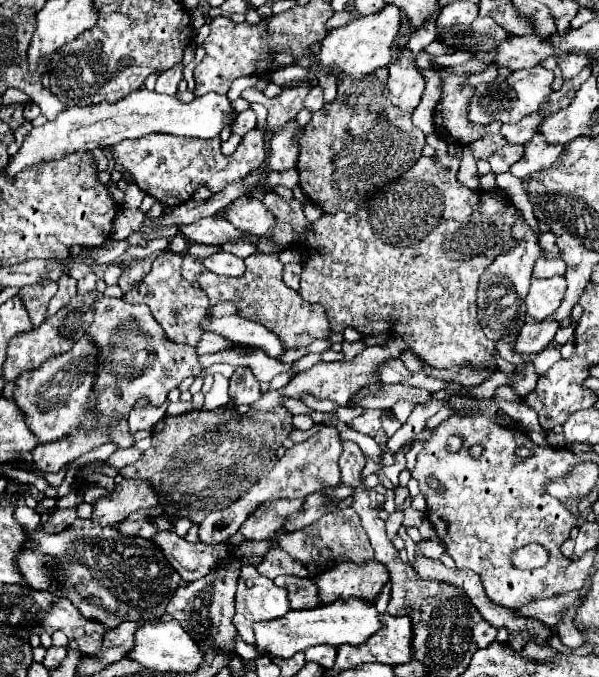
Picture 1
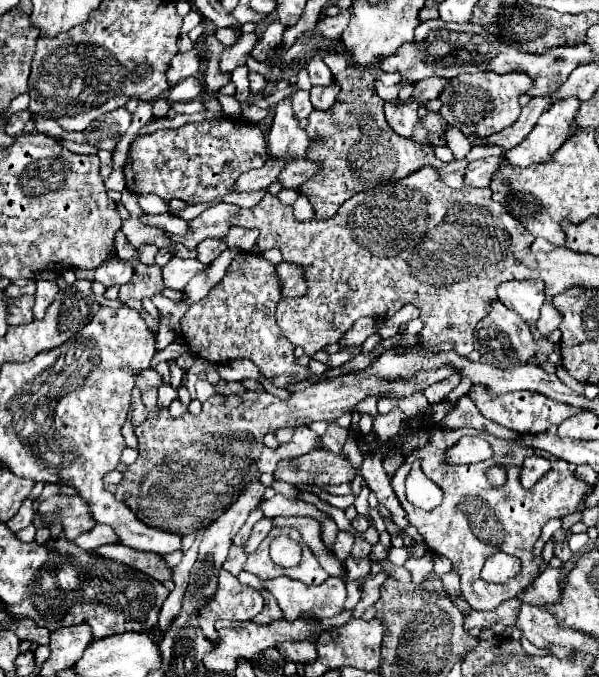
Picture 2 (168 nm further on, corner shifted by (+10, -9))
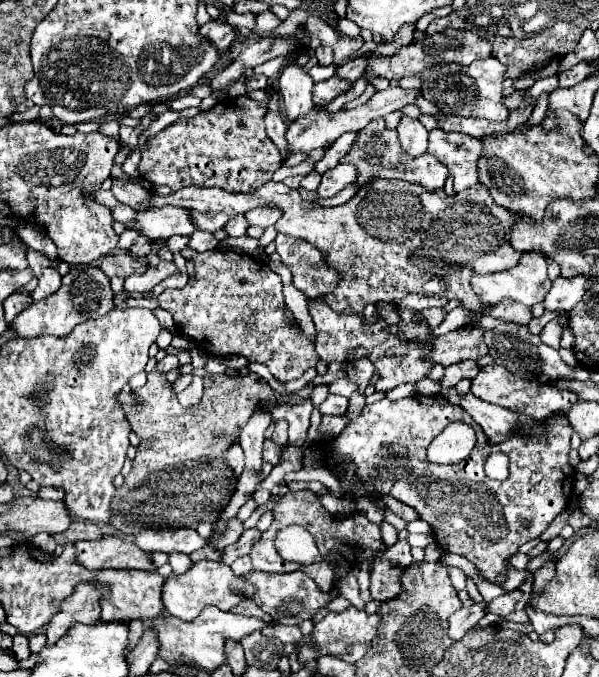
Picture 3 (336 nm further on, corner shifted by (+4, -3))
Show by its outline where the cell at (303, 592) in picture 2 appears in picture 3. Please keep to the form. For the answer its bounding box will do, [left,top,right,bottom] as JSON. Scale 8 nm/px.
[244,570,330,626]

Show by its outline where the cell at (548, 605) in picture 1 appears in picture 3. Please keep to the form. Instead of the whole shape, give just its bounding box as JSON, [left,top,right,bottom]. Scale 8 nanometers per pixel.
[448,602,484,640]

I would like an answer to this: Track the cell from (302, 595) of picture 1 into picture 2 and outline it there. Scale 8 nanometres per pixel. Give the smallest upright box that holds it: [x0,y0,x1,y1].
[254,590,284,624]

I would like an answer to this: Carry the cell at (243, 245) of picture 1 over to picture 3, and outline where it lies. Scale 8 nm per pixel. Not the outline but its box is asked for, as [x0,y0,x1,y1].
[246,206,282,228]

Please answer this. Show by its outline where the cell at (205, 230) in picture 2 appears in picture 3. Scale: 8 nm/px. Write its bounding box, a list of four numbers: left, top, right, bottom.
[124,206,194,238]

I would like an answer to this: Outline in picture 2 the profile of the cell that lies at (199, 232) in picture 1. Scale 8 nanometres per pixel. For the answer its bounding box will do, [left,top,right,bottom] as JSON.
[142,214,192,236]

